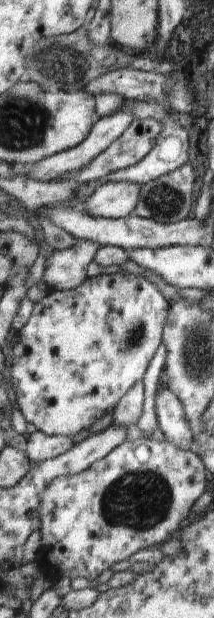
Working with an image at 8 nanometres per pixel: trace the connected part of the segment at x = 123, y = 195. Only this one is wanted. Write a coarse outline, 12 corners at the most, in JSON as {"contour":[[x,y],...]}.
{"contour":[[107,182],[88,199],[95,217],[128,218],[142,186]]}

